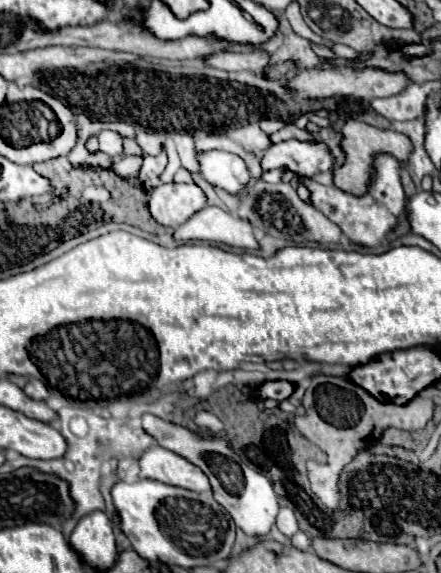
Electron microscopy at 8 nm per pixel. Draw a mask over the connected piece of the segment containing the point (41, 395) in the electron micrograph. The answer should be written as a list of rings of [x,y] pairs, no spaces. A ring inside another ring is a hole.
[[[31,379],[31,381],[25,385],[23,391],[25,391],[25,395],[31,397],[31,399],[41,399],[41,401],[45,401],[45,399],[49,397],[47,385],[45,385],[43,381],[39,381],[39,379]]]

